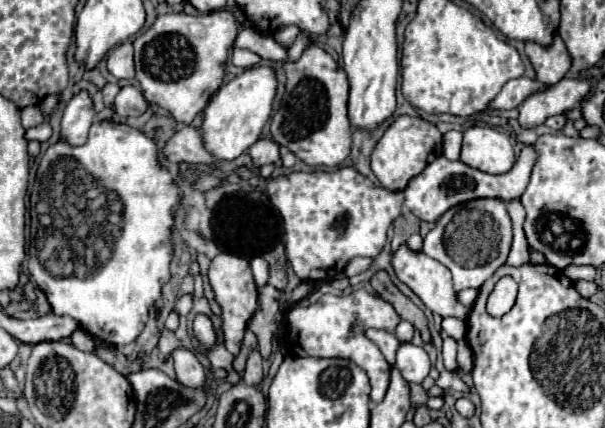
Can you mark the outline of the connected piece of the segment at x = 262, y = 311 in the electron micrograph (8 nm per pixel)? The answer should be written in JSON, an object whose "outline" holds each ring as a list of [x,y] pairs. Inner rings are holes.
{"outline":[[[301,283],[291,293],[277,291],[271,285],[265,285],[259,291],[259,309],[253,315],[253,319],[249,321],[249,327],[259,339],[257,347],[259,347],[263,359],[269,359],[269,355],[271,355],[271,341],[285,317],[285,311],[289,311],[299,299],[307,297],[311,291],[313,291],[313,285],[309,285],[309,283]]]}

